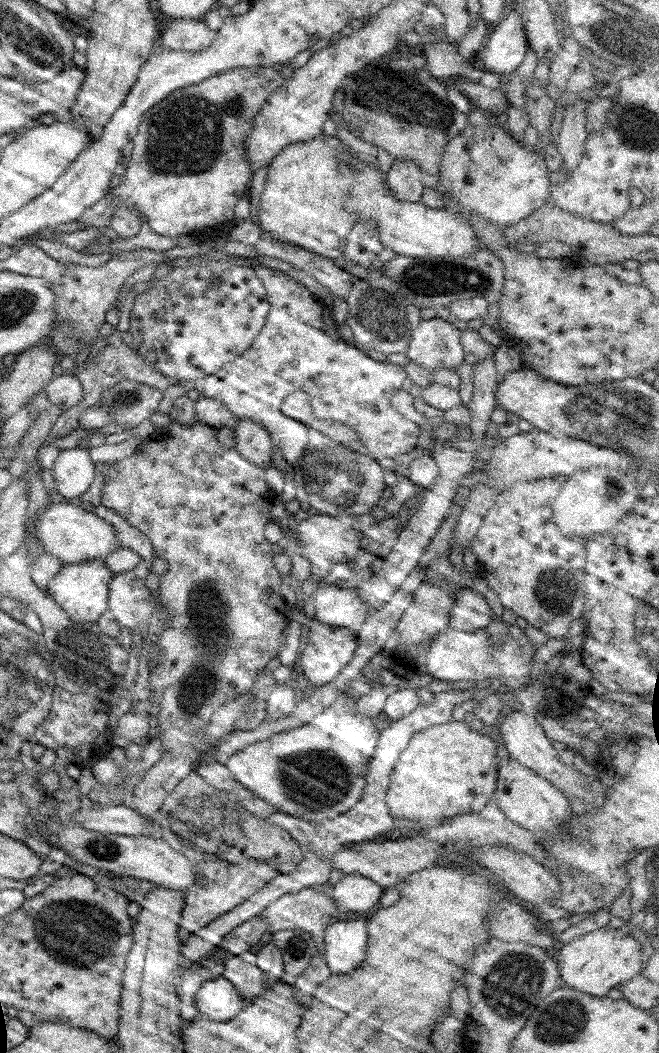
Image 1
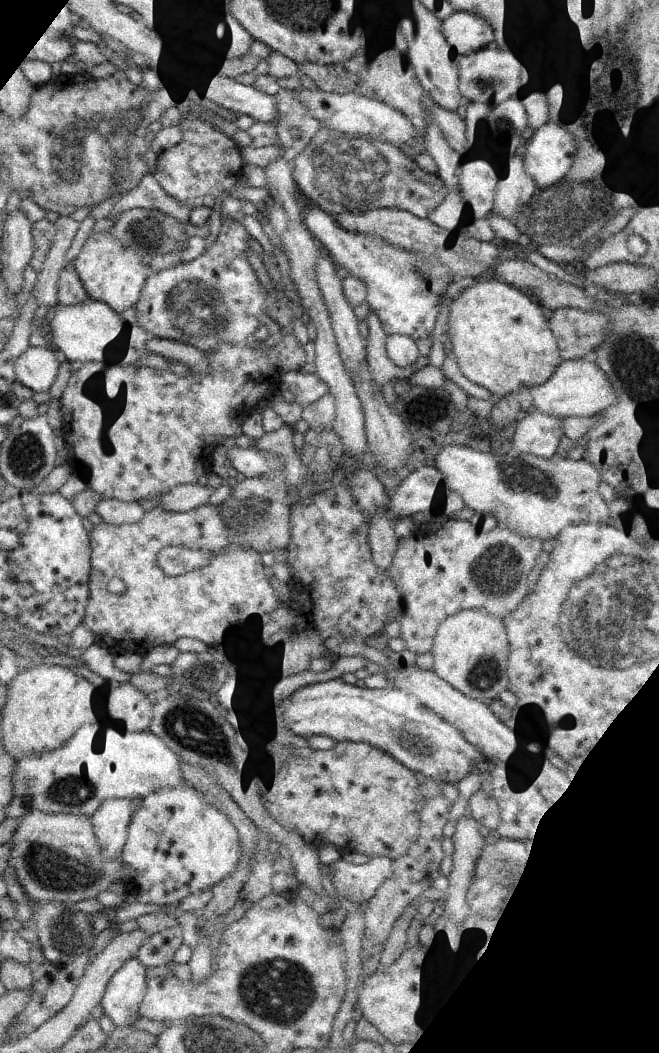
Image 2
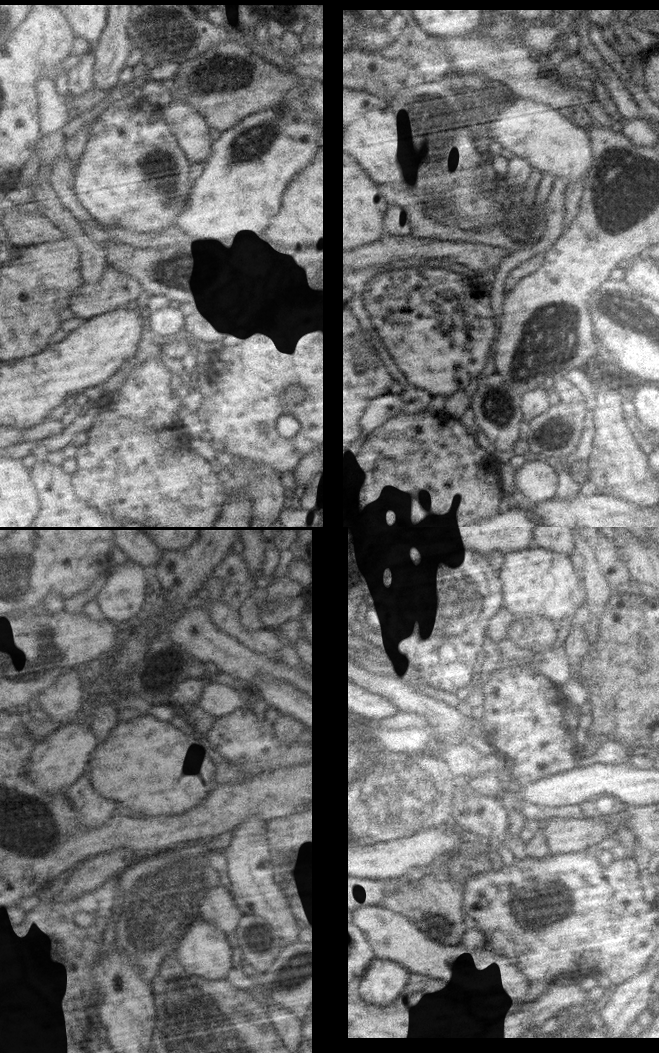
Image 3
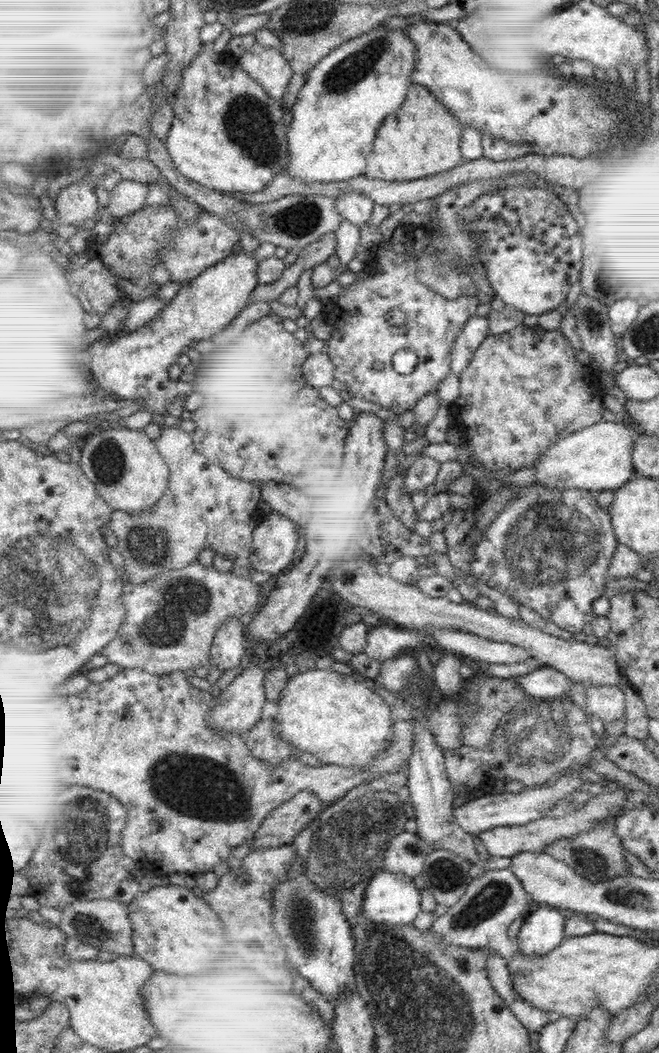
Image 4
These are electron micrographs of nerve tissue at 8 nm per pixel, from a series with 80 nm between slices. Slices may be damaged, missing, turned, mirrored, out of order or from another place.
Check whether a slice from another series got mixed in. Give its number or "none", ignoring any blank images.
none

